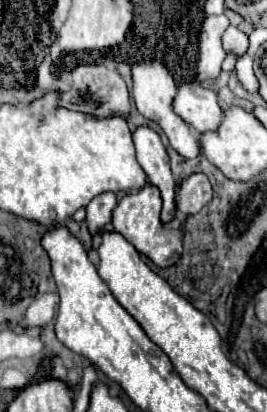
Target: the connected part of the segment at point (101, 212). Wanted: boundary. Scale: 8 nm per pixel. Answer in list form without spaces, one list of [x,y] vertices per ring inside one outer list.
[[[105,192],[103,196],[97,196],[95,200],[91,200],[91,204],[85,208],[87,212],[85,222],[93,238],[97,238],[105,230],[105,224],[111,222],[111,212],[115,204],[117,204],[117,196],[113,192]]]

